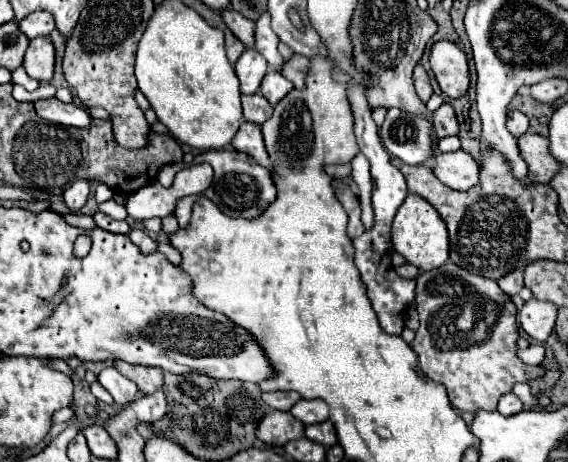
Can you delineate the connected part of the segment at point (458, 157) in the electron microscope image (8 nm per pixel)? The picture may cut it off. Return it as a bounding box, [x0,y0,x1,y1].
[433,151,479,191]

